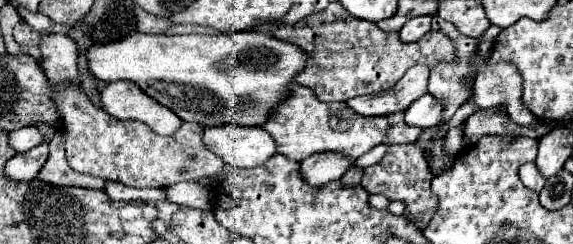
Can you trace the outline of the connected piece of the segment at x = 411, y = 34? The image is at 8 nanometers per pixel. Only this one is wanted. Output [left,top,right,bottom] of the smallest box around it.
[399,16,429,42]

